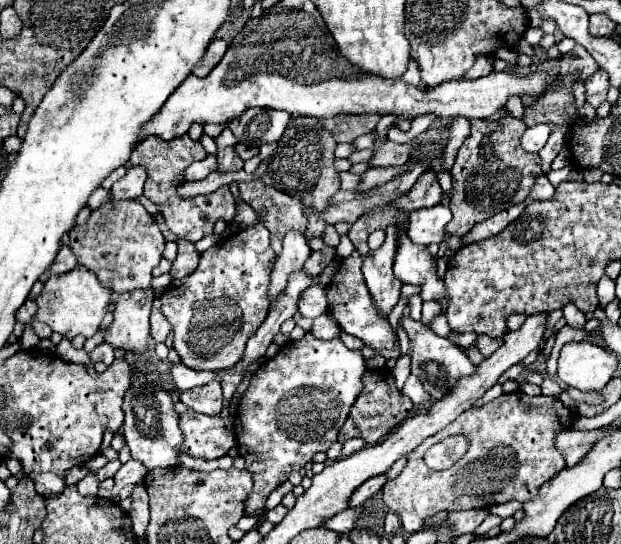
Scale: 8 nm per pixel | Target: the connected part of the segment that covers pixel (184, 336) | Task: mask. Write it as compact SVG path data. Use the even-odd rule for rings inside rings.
M256 224L228 240L216 242L202 252L200 264L192 274L170 282L160 302L162 314L174 328L174 350L182 364L192 370L216 372L232 368L242 358L248 338L268 314L268 286L274 258L268 230L264 224Z

